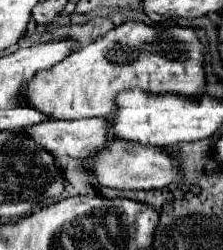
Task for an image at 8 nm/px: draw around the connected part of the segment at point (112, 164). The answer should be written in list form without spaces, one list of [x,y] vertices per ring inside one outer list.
[[[113,140],[109,146],[101,148],[93,158],[87,158],[83,166],[97,176],[99,184],[109,186],[109,188],[119,188],[119,190],[163,188],[175,182],[175,176],[179,178],[177,158],[163,154],[155,146],[139,146],[135,142],[123,142],[123,140]]]

